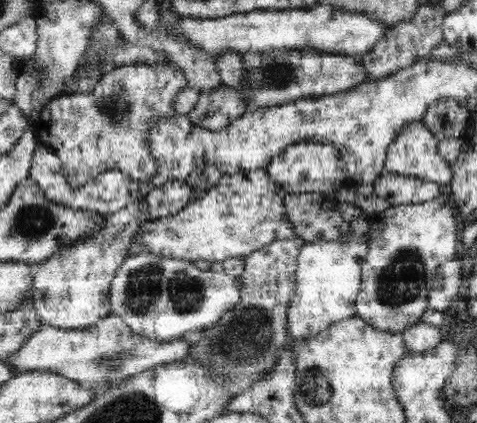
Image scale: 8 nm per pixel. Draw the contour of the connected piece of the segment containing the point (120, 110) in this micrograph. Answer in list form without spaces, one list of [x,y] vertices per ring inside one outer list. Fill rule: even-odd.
[[[141,63],[118,67],[103,74],[89,93],[61,93],[49,100],[42,107],[32,130],[39,142],[57,152],[66,181],[73,189],[83,187],[87,181],[109,169],[116,169],[140,182],[151,181],[151,177],[157,173],[157,162],[149,150],[150,129],[159,117],[173,117],[178,114],[173,108],[173,99],[185,85],[188,85],[187,78],[175,66],[163,65],[154,69],[153,65]]]

